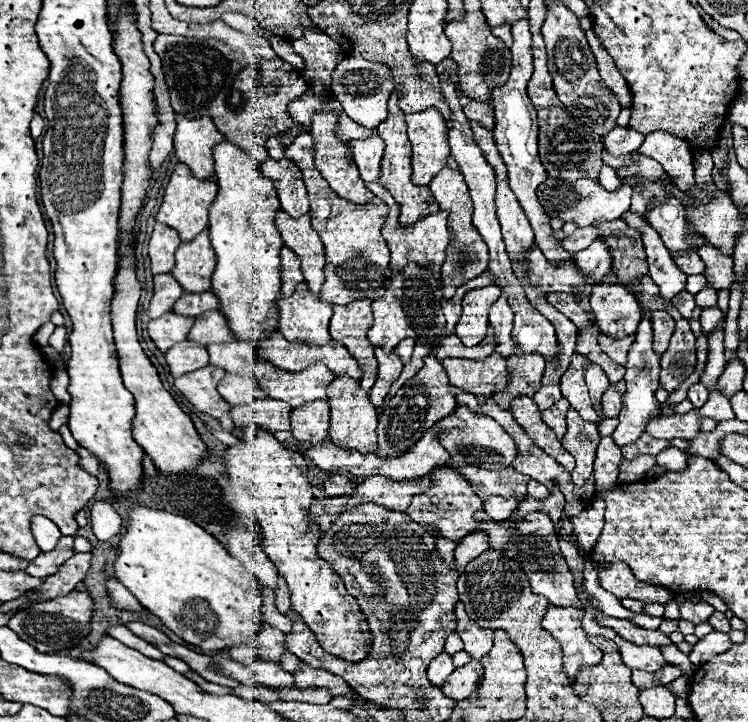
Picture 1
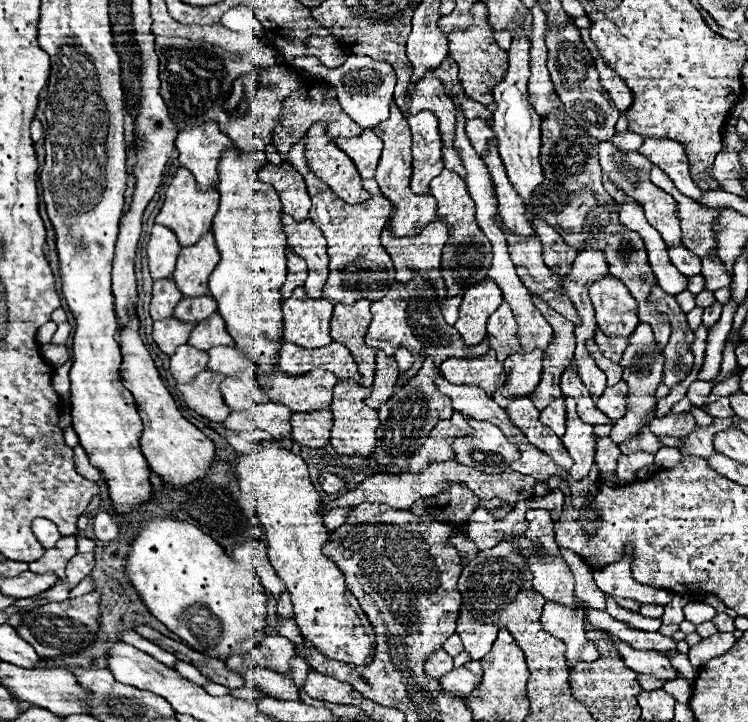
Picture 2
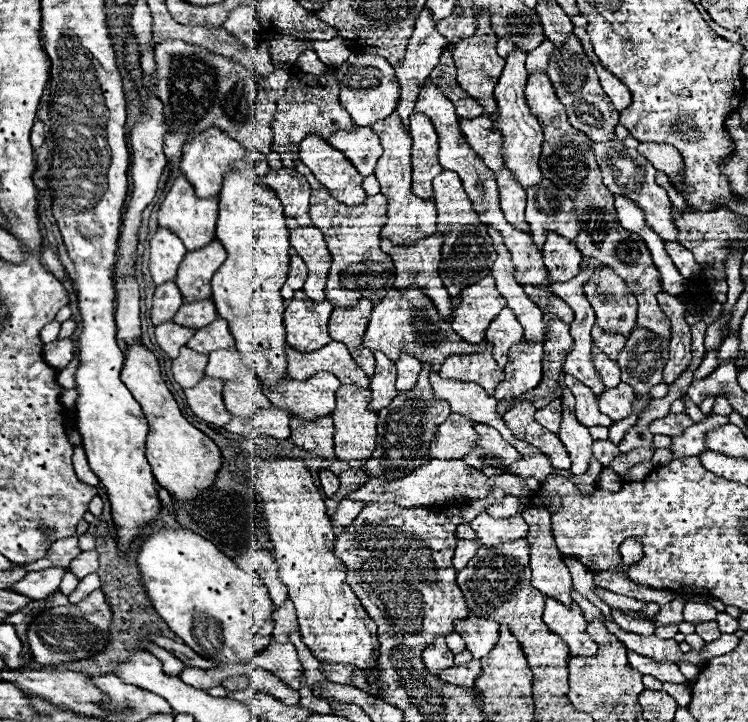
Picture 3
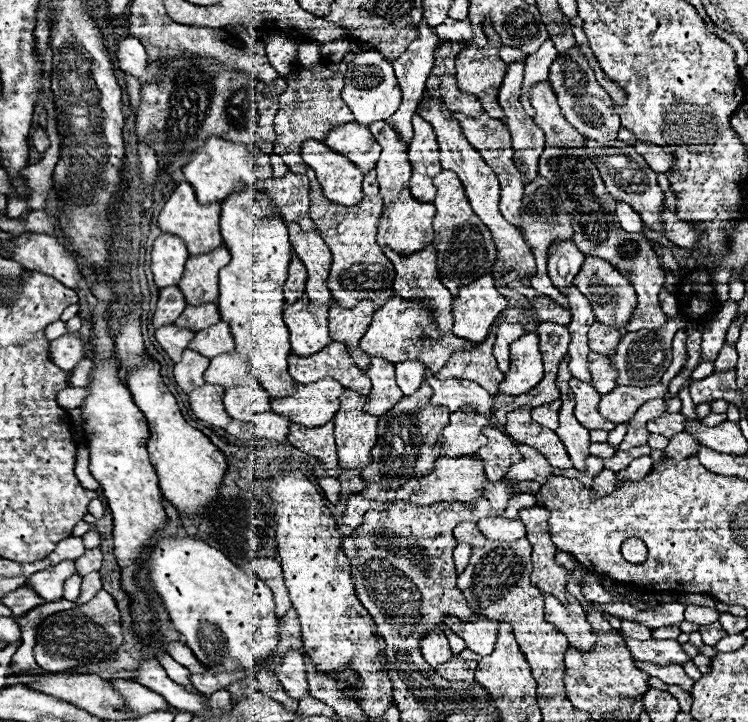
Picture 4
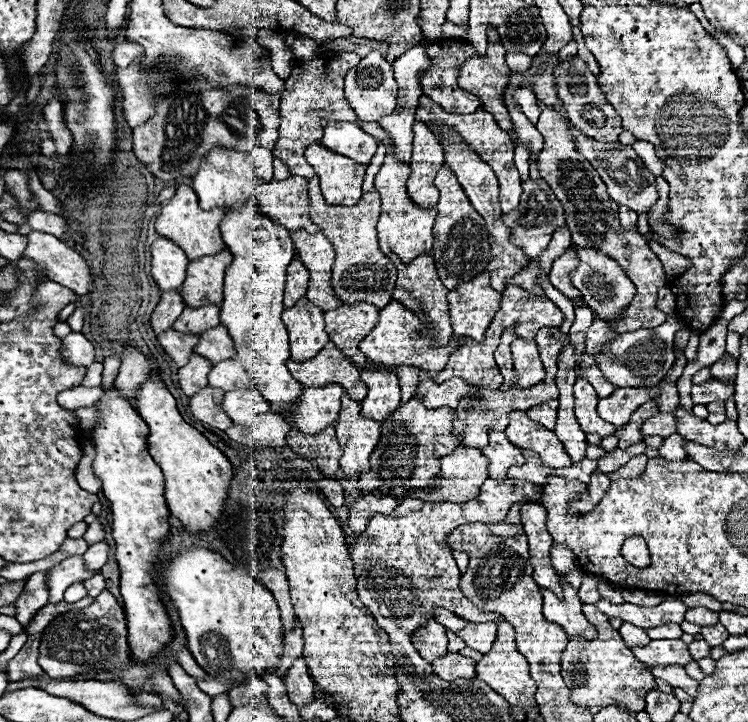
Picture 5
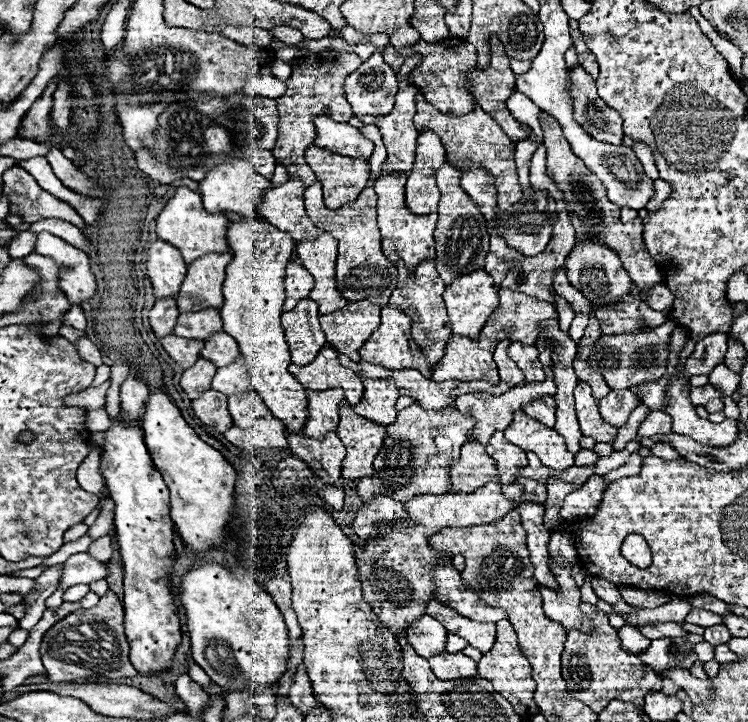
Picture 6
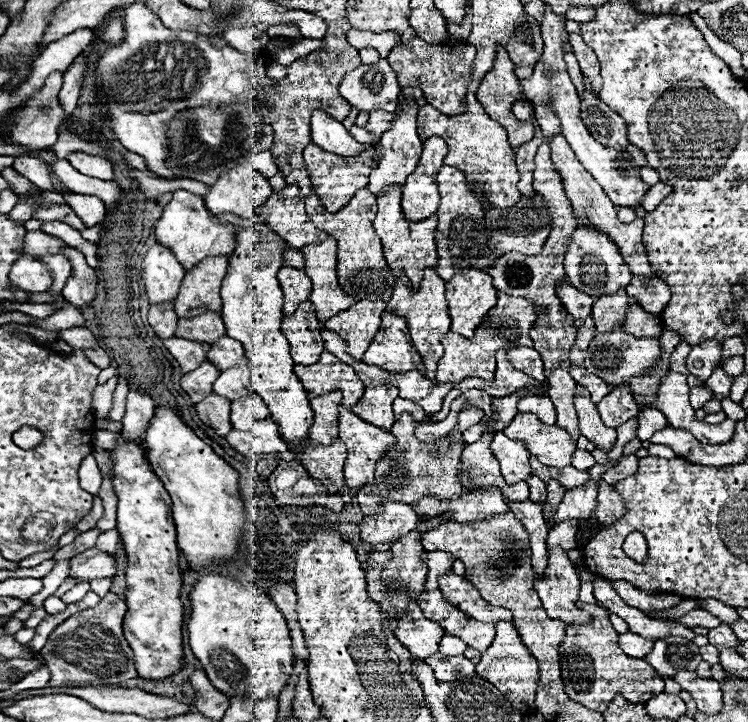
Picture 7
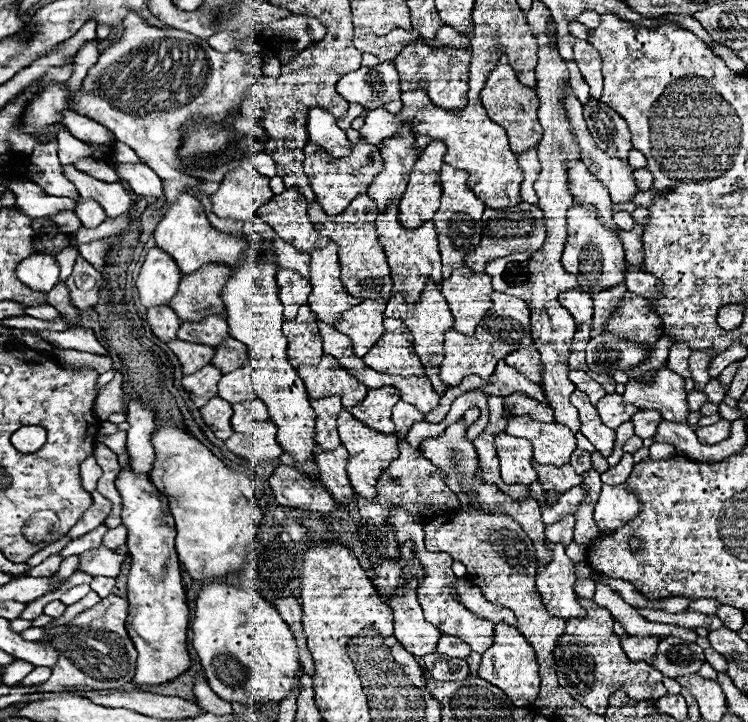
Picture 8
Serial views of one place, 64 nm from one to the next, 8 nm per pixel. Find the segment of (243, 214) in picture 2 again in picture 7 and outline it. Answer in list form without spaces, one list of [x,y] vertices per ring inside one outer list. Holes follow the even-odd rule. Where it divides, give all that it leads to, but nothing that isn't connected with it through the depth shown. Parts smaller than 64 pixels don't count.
[[[242,228],[238,232],[238,246],[236,252],[230,256],[228,274],[222,282],[222,318],[228,336],[236,338],[246,348],[252,370],[252,388],[266,402],[270,418],[278,422],[282,440],[288,446],[298,446],[308,440],[314,414],[308,402],[308,392],[292,370],[294,362],[290,358],[288,340],[280,332],[280,322],[284,318],[284,300],[276,274],[282,268],[284,246],[286,242],[270,228]]]

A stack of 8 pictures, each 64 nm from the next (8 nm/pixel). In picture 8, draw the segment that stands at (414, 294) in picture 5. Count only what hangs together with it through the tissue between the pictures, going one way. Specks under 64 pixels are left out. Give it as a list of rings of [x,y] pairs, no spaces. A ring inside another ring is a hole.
[[[428,282],[426,284],[426,290],[422,294],[422,300],[418,304],[406,304],[402,300],[402,296],[394,296],[388,300],[388,308],[386,308],[386,318],[398,318],[406,324],[406,328],[410,330],[410,334],[414,336],[414,348],[416,348],[416,354],[420,356],[422,360],[422,366],[426,368],[426,376],[430,378],[432,386],[436,392],[444,394],[448,388],[446,384],[440,380],[440,364],[442,364],[442,358],[444,358],[444,332],[448,328],[452,328],[454,324],[454,318],[450,314],[450,308],[446,306],[446,300],[442,298],[440,290],[436,290],[434,282]]]

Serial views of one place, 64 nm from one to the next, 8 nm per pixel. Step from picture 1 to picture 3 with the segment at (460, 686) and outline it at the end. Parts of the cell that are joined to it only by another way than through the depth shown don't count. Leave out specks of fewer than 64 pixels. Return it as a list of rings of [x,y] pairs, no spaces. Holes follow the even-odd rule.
[[[472,660],[472,662],[462,664],[462,666],[446,668],[446,670],[442,670],[438,676],[440,676],[444,682],[456,684],[456,686],[474,688],[474,682],[476,682],[478,674],[480,674],[480,660]]]

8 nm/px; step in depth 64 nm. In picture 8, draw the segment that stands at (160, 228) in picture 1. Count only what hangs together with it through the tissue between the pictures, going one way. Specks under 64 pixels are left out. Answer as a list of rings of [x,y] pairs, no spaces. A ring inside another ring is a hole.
[[[152,248],[144,258],[142,270],[138,274],[136,290],[142,306],[164,306],[170,302],[178,284],[182,280],[182,272],[176,262],[162,252],[160,248]]]

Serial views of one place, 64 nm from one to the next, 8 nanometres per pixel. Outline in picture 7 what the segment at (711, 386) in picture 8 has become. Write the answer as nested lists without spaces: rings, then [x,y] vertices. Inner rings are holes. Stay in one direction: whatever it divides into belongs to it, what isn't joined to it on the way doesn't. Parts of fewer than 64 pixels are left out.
[[[720,368],[716,372],[712,372],[712,376],[706,380],[706,388],[712,392],[714,400],[726,398],[730,392],[730,386],[732,386],[732,378],[728,378],[724,374],[724,370],[720,370]]]

